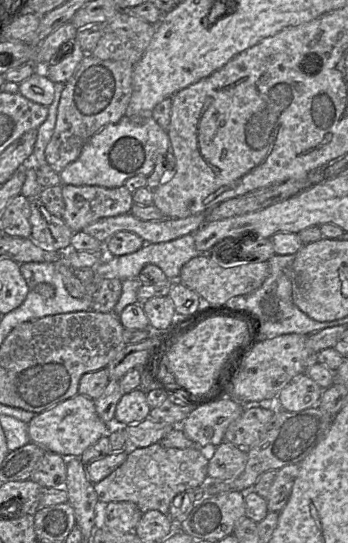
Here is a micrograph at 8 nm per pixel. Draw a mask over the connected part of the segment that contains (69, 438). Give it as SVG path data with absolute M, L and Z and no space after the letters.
M77 394L56 406L35 414L27 423L28 434L31 442L34 442L47 451L64 456L67 460L78 457L100 437L106 435L111 427L98 416L94 400Z

